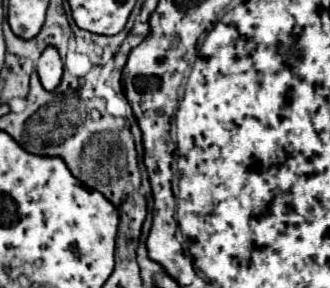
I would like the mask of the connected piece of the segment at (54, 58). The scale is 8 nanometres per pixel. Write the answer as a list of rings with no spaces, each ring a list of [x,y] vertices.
[[[48,47],[36,63],[36,73],[46,91],[54,91],[62,81],[62,59],[54,47]]]

